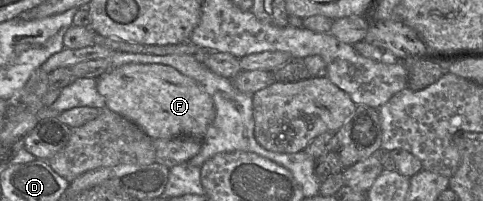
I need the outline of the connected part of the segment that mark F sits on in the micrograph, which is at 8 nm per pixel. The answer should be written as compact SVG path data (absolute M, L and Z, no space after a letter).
M124 64L97 78L106 108L139 126L153 139L191 136L203 140L216 111L205 88L175 68L163 64Z

